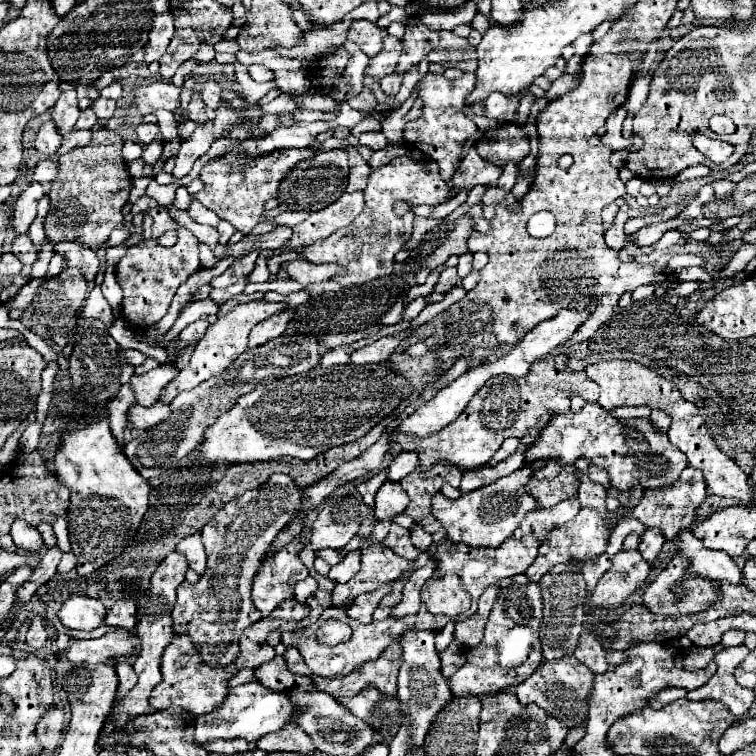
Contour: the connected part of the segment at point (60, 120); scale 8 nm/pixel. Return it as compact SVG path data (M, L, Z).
M75 89L61 93L61 97L59 97L59 101L57 101L57 105L53 107L53 113L51 113L51 117L55 121L55 127L57 127L61 137L65 137L75 127L75 121L79 119L79 113L81 113L81 109L77 107Z

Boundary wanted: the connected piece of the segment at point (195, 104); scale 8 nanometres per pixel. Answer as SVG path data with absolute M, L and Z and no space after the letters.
M195 89L193 91L193 97L191 97L191 103L189 103L189 107L187 107L187 117L189 117L189 121L195 121L197 125L203 125L205 121L207 121L207 117L205 117L205 103L203 103L203 99L201 99L201 93Z

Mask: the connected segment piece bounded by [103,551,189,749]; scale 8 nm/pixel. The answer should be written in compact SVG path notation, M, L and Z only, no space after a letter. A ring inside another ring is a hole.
M173 551L171 555L165 557L165 561L153 573L151 589L141 593L141 597L137 599L137 627L135 627L135 631L139 633L141 653L135 659L133 669L135 669L137 677L139 677L139 681L129 691L129 695L123 701L119 701L117 715L115 715L117 729L111 735L107 735L107 743L103 745L103 749L115 749L115 745L129 747L129 745L125 745L125 741L121 741L121 725L125 725L125 721L129 721L129 717L153 711L153 709L149 709L149 693L161 681L161 669L159 669L161 667L161 655L163 655L163 649L171 643L171 639L175 635L173 633L173 619L171 619L171 611L173 611L173 605L175 605L175 599L177 599L175 591L185 581L185 571L187 569L189 569L189 565L185 565L185 557L181 557L179 553Z

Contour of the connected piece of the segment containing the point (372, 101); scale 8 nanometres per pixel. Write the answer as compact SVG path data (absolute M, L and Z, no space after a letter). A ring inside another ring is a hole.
M363 88L359 95L347 99L347 103L349 103L353 109L357 109L357 111L371 113L377 105L377 99L375 99L375 95L373 95L369 89Z

